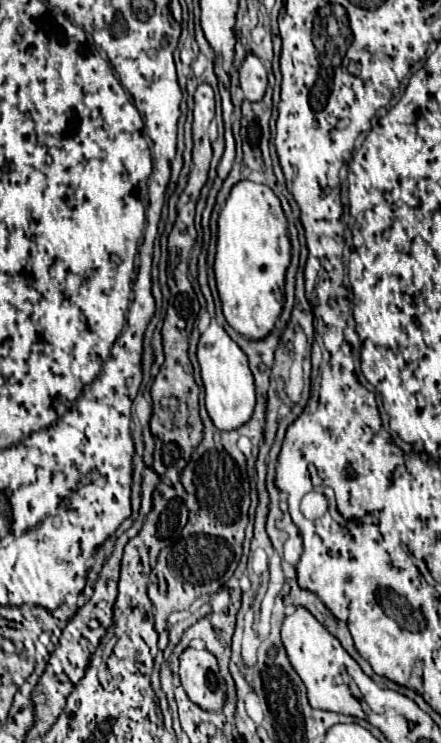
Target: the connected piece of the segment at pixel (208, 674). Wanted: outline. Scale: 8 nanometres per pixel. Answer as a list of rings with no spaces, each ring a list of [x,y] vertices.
[[[186,648],[180,656],[180,680],[188,698],[206,712],[220,712],[226,702],[226,682],[208,650]]]

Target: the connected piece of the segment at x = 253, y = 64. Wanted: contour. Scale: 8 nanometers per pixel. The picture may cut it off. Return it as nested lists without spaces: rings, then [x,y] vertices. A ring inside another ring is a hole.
[[[248,54],[246,60],[242,62],[240,88],[248,102],[260,102],[268,88],[268,72],[254,54]]]

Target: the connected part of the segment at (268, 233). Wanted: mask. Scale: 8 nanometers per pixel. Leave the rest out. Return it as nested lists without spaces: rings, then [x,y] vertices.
[[[250,180],[238,182],[218,218],[216,284],[226,322],[250,340],[270,334],[284,308],[284,278],[290,266],[288,222],[276,194]]]

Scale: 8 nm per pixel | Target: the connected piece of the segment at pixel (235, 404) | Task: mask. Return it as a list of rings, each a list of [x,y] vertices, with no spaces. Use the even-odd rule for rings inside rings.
[[[212,314],[212,322],[206,332],[202,332],[198,342],[198,362],[202,370],[204,394],[206,394],[206,410],[218,430],[236,430],[244,426],[254,412],[254,376],[248,368],[248,358],[242,354],[242,348],[226,334],[226,330],[216,322]]]

